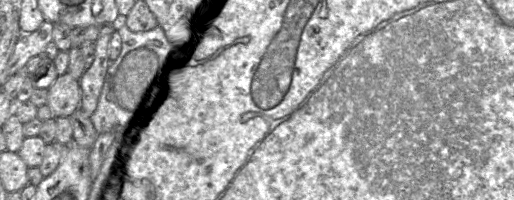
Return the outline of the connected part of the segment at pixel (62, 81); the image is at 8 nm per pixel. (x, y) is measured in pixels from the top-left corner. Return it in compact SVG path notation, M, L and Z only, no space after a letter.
M69 73L58 76L48 88L46 105L50 108L53 118L71 116L81 104L79 80Z

